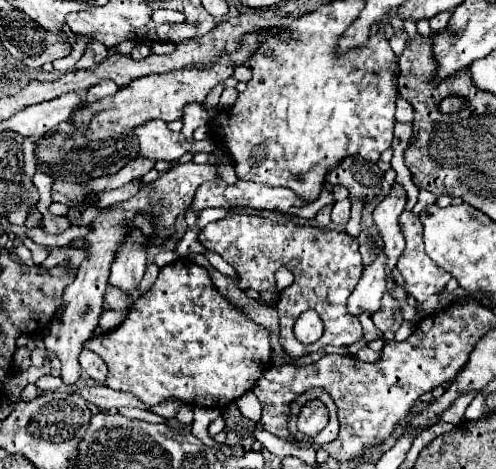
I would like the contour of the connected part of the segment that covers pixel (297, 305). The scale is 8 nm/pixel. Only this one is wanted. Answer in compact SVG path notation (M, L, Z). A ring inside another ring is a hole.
M234 214L218 222L210 222L198 236L198 242L206 250L218 252L238 274L242 288L254 288L258 292L274 286L274 272L286 266L294 274L294 284L282 290L280 302L276 306L280 318L280 346L288 360L296 358L296 348L306 348L306 352L320 350L328 344L332 346L352 346L362 340L360 320L350 316L346 310L346 298L358 284L363 271L359 242L356 238L336 232L320 230L310 226L278 224L258 216ZM304 310L316 310L324 322L324 334L316 344L304 346L296 340L292 328Z

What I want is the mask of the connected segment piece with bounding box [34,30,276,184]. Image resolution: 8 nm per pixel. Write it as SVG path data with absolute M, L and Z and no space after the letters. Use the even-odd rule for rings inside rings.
M264 30L262 34L246 34L242 36L240 46L226 54L224 58L218 58L214 66L204 66L204 68L192 68L186 66L181 70L176 70L172 74L154 74L146 78L136 78L130 82L130 86L122 86L118 94L110 98L102 98L102 102L86 104L74 110L74 118L70 118L76 126L74 134L62 134L54 132L48 138L40 138L36 142L36 166L44 164L44 172L52 176L52 180L68 180L76 184L86 184L92 178L98 176L108 176L116 174L122 170L130 160L138 158L138 140L134 138L134 128L142 126L142 122L148 120L178 120L182 118L184 106L190 103L202 104L206 94L222 80L230 78L234 74L236 66L242 66L252 58L252 54L258 50L258 46L270 38L276 30ZM38 146L48 146L48 148L58 148L64 150L64 156L38 156Z

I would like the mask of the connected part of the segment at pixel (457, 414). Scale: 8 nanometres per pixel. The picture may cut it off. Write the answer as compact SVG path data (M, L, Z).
M475 392L458 396L456 402L454 402L454 404L440 416L440 420L452 420L452 424L460 424L460 422L464 420L464 410L466 410L466 406L474 400L475 396Z

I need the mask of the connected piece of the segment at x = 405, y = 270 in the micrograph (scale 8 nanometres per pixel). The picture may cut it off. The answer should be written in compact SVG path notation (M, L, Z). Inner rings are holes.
M404 212L400 222L402 232L406 230L406 250L398 260L398 272L406 280L406 294L414 296L422 304L428 296L440 294L452 276L436 266L424 252L420 218L416 218L412 212Z

